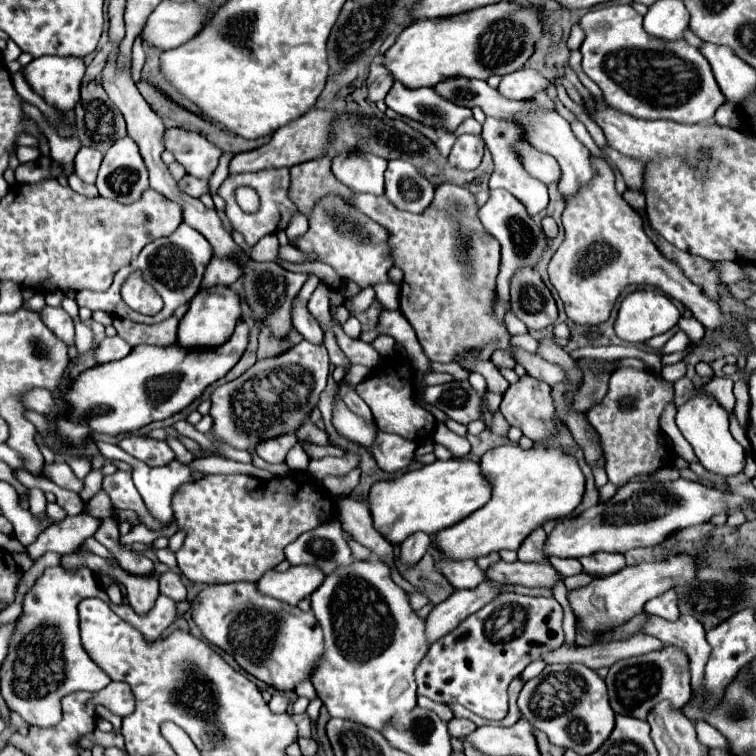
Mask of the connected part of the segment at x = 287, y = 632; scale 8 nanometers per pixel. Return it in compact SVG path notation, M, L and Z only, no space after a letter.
M256 584L206 586L198 594L198 600L200 604L192 606L192 618L204 638L224 652L230 652L248 674L274 690L294 692L300 682L312 676L312 670L324 658L324 640L316 616L260 594Z

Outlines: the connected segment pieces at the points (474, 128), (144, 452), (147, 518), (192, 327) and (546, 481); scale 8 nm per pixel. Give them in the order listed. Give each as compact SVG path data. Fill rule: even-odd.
M468 118L468 120L464 120L458 128L456 128L456 132L454 132L454 136L460 136L460 134L480 134L482 132L482 126L474 120L474 118Z
M128 436L120 440L118 446L148 466L164 466L176 458L166 440L154 440L148 436Z
M116 470L112 476L104 476L104 490L108 492L114 508L122 508L122 510L134 510L140 516L140 522L152 530L158 530L160 524L148 514L142 496L138 494L138 490L132 484L132 476L130 472L124 470Z
M214 286L210 290L200 290L192 298L188 312L180 320L176 344L186 348L186 350L216 348L232 336L238 320L240 320L240 300L228 286Z
M498 446L482 456L480 468L492 486L492 498L460 524L444 528L434 536L436 550L448 560L478 560L490 552L518 550L536 526L568 516L584 494L584 474L576 458L562 450Z

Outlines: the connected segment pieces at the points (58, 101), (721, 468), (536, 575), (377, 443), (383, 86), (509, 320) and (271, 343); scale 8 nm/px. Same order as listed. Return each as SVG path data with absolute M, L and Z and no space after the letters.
M40 56L22 68L30 88L58 110L74 110L84 76L82 58Z
M694 390L692 398L678 408L676 426L706 470L720 476L732 476L744 470L744 450L728 430L728 412L710 394L704 394L704 390Z
M496 562L486 570L486 578L496 580L500 584L520 584L528 588L548 588L552 590L560 580L562 574L550 562Z
M376 432L376 438L372 442L372 454L378 466L382 466L386 472L406 468L412 462L416 448L418 448L416 442L386 432Z
M376 56L372 66L370 66L370 76L368 76L368 98L372 102L382 100L390 86L392 86L392 76L388 74L388 70L382 66L382 56Z
M509 311L506 314L504 321L511 336L524 334L527 332L526 326L513 314L512 311Z
M264 328L264 332L260 334L260 346L258 346L258 360L266 360L266 358L274 358L280 356L284 352L288 352L292 346L296 346L298 342L302 342L304 336L298 332L292 332L290 336L282 338L282 340L274 340L270 338L268 330Z

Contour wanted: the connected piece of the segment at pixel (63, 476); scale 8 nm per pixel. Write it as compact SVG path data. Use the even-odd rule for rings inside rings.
M54 462L54 464L46 466L44 470L48 472L48 476L50 476L52 482L56 482L58 486L62 486L66 490L80 492L84 488L84 482L74 476L74 472L70 470L70 466L66 462Z

